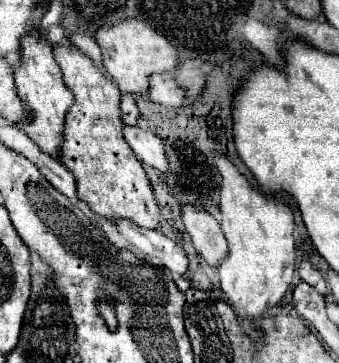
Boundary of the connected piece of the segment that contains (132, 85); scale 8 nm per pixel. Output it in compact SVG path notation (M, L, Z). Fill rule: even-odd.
M126 19L114 25L104 25L96 29L94 39L102 51L102 65L104 71L114 77L116 85L124 93L146 93L148 75L172 71L178 65L178 53L170 41L160 35L154 27L144 23L142 19Z

